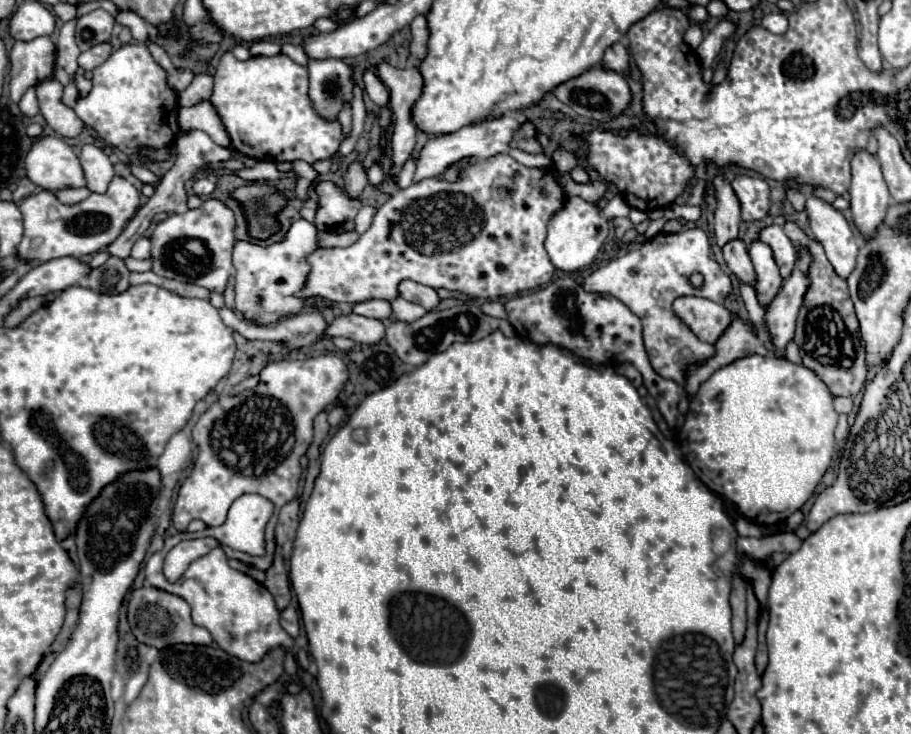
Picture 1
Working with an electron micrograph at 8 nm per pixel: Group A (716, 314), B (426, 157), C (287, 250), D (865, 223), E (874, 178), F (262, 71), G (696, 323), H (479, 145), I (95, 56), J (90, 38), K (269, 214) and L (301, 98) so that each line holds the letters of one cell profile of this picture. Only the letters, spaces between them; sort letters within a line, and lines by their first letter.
A G
B H
C
D E
F L
I
J
K

